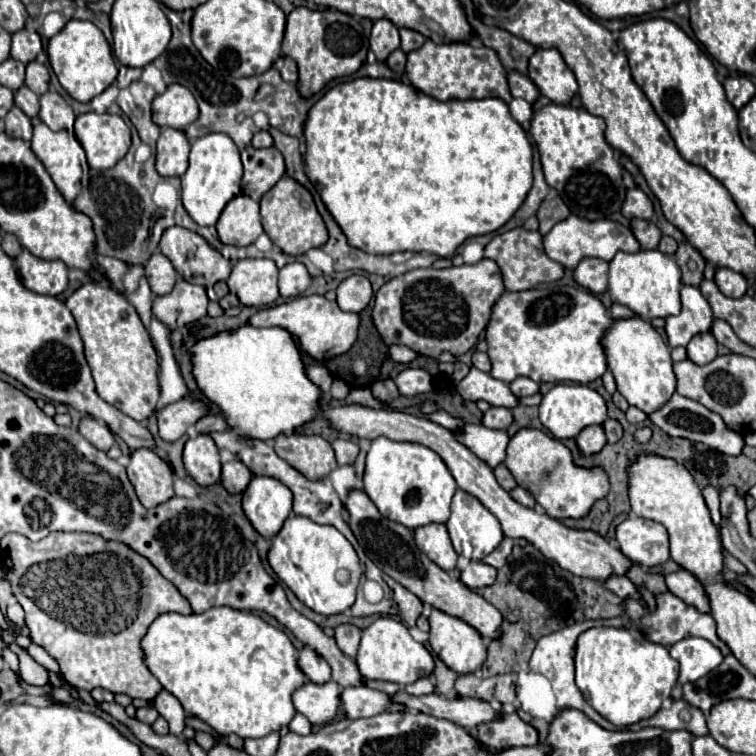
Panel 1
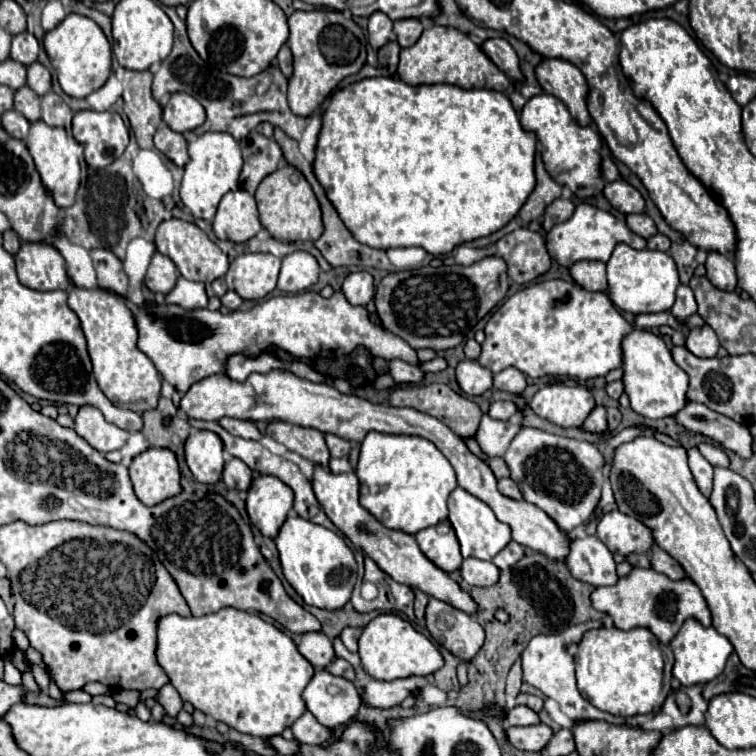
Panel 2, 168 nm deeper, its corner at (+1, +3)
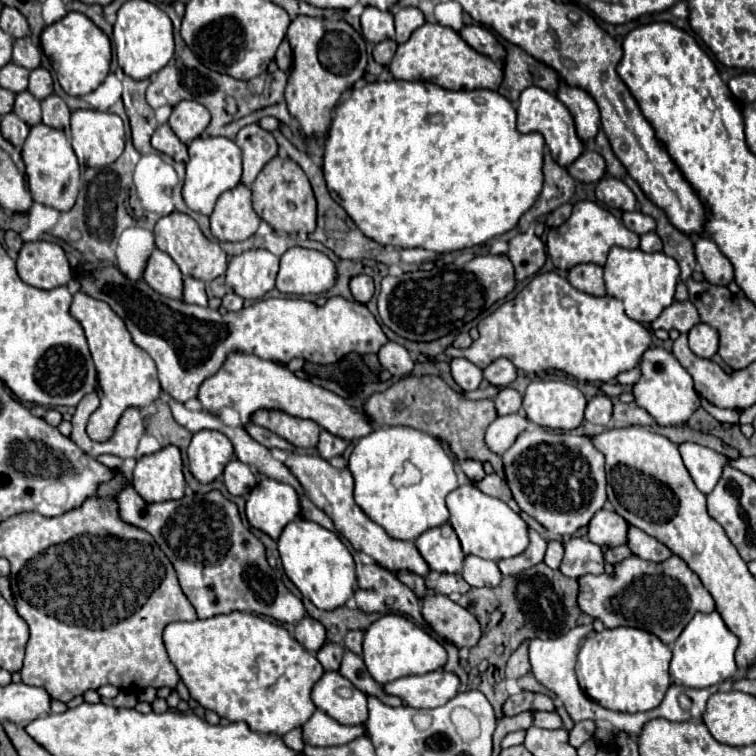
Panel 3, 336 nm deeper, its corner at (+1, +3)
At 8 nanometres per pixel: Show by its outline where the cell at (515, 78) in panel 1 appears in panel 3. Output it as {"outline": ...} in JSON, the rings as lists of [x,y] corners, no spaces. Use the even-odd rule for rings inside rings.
{"outline":[[[469,24],[469,26],[463,26],[461,30],[459,30],[459,36],[471,46],[471,48],[475,48],[477,52],[481,52],[481,54],[485,54],[485,56],[489,56],[489,58],[493,58],[493,60],[503,60],[503,56],[505,56],[505,50],[503,50],[503,46],[495,40],[495,36],[487,30],[487,28],[483,28],[483,26],[479,26],[479,24]]]}

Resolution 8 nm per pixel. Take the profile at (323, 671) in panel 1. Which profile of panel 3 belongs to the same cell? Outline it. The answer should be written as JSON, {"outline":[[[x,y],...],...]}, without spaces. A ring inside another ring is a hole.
{"outline":[[[305,616],[295,626],[295,640],[299,640],[299,644],[303,644],[309,652],[317,652],[325,644],[325,628],[315,618]]]}

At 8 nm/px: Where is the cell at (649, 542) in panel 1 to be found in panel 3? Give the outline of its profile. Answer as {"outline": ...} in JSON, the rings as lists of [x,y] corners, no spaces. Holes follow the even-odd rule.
{"outline":[[[599,510],[589,522],[587,538],[599,546],[621,546],[627,544],[629,524],[615,510]]]}

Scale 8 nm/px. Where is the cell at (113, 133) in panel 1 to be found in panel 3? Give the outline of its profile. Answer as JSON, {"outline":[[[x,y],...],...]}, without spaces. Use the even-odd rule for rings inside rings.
{"outline":[[[75,110],[71,114],[73,150],[89,168],[113,164],[125,146],[123,120],[113,112]]]}

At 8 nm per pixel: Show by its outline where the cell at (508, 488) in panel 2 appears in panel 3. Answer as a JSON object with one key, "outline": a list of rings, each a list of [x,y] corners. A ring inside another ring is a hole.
{"outline":[[[487,474],[483,480],[473,482],[473,486],[477,486],[481,492],[485,492],[489,496],[495,496],[495,498],[499,498],[503,502],[509,502],[513,498],[511,490],[509,490],[509,486],[505,482],[505,478],[497,476],[497,474]]]}

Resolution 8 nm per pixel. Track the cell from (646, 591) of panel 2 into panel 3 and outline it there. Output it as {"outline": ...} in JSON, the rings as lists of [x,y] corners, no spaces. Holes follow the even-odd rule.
{"outline":[[[629,556],[613,564],[613,574],[579,576],[579,608],[605,624],[605,628],[631,626],[655,634],[661,642],[673,644],[695,612],[711,612],[715,602],[699,576],[679,556],[663,562],[647,562],[639,556]]]}

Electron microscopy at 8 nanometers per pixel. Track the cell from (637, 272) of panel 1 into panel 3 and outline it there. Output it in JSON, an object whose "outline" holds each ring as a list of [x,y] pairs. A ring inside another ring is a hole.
{"outline":[[[611,248],[605,264],[605,286],[607,294],[621,300],[629,318],[651,324],[667,306],[673,304],[675,284],[679,278],[677,262],[663,252],[643,252],[643,250],[627,250],[627,248]]]}

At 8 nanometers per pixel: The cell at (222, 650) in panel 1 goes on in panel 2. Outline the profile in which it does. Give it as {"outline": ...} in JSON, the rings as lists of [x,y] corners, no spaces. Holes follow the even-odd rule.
{"outline":[[[221,608],[219,612],[205,614],[201,618],[167,614],[157,624],[155,654],[159,666],[169,676],[169,682],[177,688],[183,702],[191,702],[203,714],[217,722],[225,722],[237,732],[257,738],[275,736],[289,728],[307,710],[301,700],[301,692],[313,678],[315,668],[299,654],[297,646],[285,632],[261,620],[257,614],[237,608]]]}

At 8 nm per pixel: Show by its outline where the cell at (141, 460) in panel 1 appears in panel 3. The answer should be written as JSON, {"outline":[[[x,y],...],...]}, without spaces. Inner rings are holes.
{"outline":[[[167,446],[155,454],[137,460],[131,484],[145,502],[181,500],[185,496],[181,452],[175,446]]]}

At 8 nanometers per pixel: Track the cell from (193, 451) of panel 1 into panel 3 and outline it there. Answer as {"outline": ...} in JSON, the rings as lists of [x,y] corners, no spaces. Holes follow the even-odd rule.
{"outline":[[[201,430],[193,434],[187,448],[187,458],[191,474],[199,482],[209,484],[223,474],[225,464],[233,458],[233,444],[217,430]]]}

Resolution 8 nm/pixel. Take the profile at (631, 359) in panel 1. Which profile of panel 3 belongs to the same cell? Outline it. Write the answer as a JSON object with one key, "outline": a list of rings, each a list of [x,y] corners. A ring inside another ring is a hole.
{"outline":[[[651,346],[641,360],[641,378],[639,382],[633,386],[633,396],[635,396],[635,404],[645,408],[659,426],[679,426],[685,424],[693,412],[699,408],[699,394],[693,388],[693,380],[691,374],[679,364],[679,360],[675,360],[675,356],[663,348]]]}

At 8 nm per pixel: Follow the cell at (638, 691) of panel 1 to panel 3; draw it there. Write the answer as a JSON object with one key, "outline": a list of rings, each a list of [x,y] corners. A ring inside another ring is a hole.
{"outline":[[[613,628],[591,632],[577,658],[577,680],[587,696],[603,708],[617,712],[645,712],[657,708],[671,684],[671,650],[653,634],[639,628]]]}

